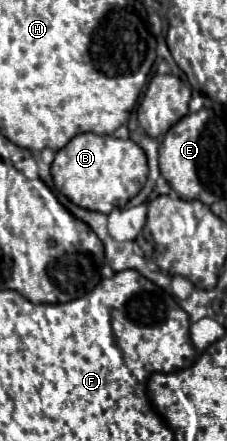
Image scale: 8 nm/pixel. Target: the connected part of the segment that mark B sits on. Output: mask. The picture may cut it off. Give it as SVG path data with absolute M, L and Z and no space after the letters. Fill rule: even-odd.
M79 133L57 151L51 163L51 175L55 185L49 191L57 201L55 189L83 209L109 213L115 207L125 207L125 203L143 189L147 181L147 157L143 149L129 139L123 141L111 135Z

